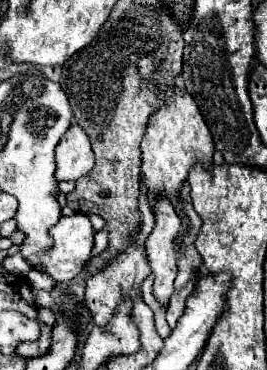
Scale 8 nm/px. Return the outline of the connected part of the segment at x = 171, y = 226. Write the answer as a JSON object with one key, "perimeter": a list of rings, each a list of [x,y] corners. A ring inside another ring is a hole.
{"perimeter":[[[159,199],[151,203],[155,215],[155,227],[145,241],[149,253],[149,265],[155,273],[153,293],[155,299],[161,303],[163,309],[169,305],[169,297],[173,293],[173,281],[177,277],[177,263],[175,263],[175,247],[173,241],[181,231],[181,219],[167,199]]]}

